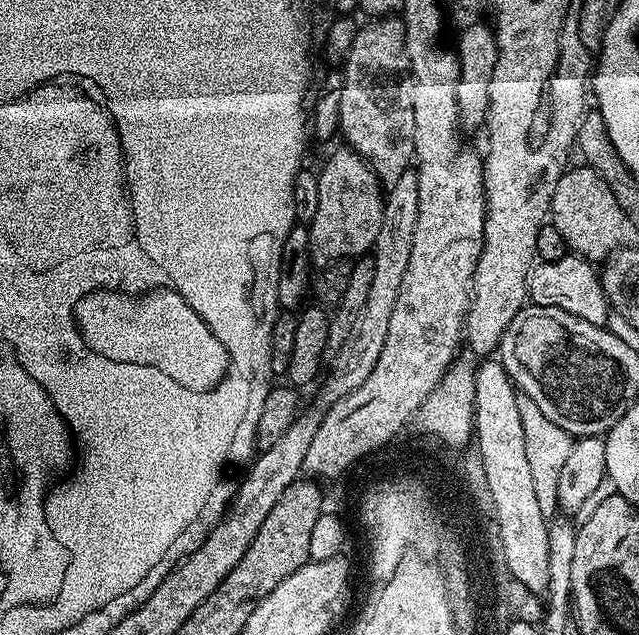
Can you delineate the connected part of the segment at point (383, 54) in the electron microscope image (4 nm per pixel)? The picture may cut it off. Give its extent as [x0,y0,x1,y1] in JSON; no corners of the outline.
[338,16,414,187]

